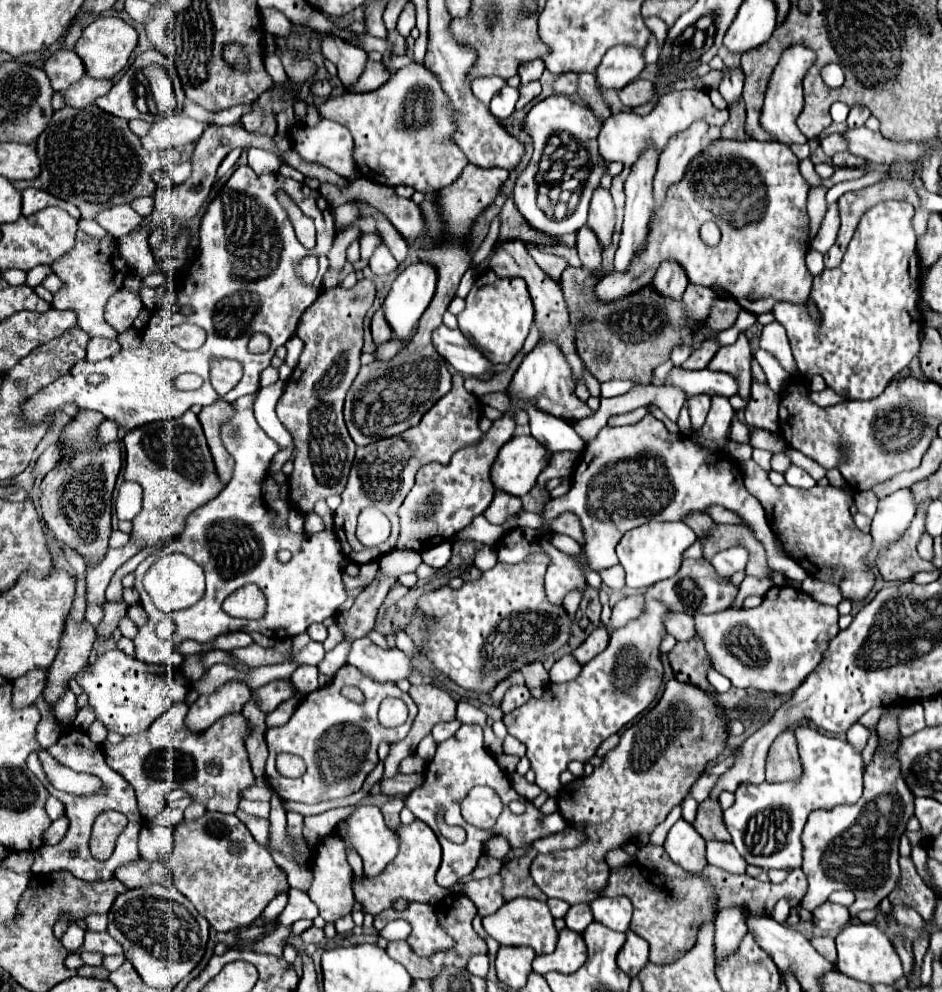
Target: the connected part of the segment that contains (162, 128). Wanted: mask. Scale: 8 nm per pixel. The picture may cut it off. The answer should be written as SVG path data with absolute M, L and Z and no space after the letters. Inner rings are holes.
M178 113L152 123L150 133L142 137L142 145L146 149L182 147L182 145L194 143L202 135L202 131L204 127L200 121L194 121L184 113Z

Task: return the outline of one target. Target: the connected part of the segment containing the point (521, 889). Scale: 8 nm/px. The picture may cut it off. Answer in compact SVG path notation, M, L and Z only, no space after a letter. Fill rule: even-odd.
M530 851L524 857L504 863L504 867L500 869L504 901L510 901L514 897L534 897L538 901L548 901L548 897L542 895L542 891L530 879L530 865L536 855L536 851Z

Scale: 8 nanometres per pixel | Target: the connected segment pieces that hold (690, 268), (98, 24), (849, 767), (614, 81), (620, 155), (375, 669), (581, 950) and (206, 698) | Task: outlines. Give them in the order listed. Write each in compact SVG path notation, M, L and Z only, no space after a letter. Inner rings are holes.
M746 139L738 143L722 143L714 141L700 157L698 167L692 167L692 177L682 179L670 187L670 195L666 197L666 207L658 211L658 223L650 229L646 251L638 259L634 259L634 271L626 271L626 275L606 275L594 287L594 297L598 301L614 301L630 297L644 287L648 287L660 267L662 261L676 261L688 275L690 283L704 287L722 287L730 293L742 309L760 315L768 313L778 299L788 299L792 303L806 301L812 287L812 275L804 265L804 255L808 251L808 231L810 219L806 211L808 185L798 171L798 159L790 151L790 147L782 147L780 143L766 141L760 143L756 139ZM712 221L722 231L722 241L718 247L706 247L700 239L700 227Z
M100 15L82 31L82 37L78 39L74 51L82 59L86 73L90 77L112 79L128 63L128 57L132 55L136 43L138 43L138 33L132 25L128 25L124 19L114 17L114 15Z
M798 725L794 729L794 735L798 739L798 751L804 767L804 775L798 781L786 781L786 783L742 783L742 787L736 789L736 801L730 809L724 811L724 823L732 835L732 843L738 849L738 853L744 857L748 865L756 865L762 869L794 869L802 863L802 845L800 845L800 833L808 819L808 815L814 809L830 809L842 803L856 803L862 797L864 789L864 759L862 753L858 753L850 741L838 739L838 737L826 737L818 733L816 729L810 729L808 725Z
M612 47L600 61L596 69L596 81L602 89L620 91L630 81L634 81L644 69L642 51L636 47Z
M682 89L682 91L668 91L666 95L662 95L656 103L656 107L648 115L638 115L634 111L620 111L620 113L610 115L604 121L602 131L598 135L600 153L610 161L624 163L624 171L612 179L612 187L610 187L610 193L614 197L614 205L618 211L624 209L624 181L628 179L630 169L638 161L638 157L648 147L654 147L656 151L664 151L666 143L672 137L686 131L698 119L704 119L710 126L722 127L729 119L729 111L728 109L716 109L704 89Z
M368 637L356 639L352 643L348 663L358 667L378 683L396 683L398 679L406 679L412 671L406 655L392 655L390 651L384 651L378 645L374 645Z
M562 929L558 937L556 951L550 955L538 955L532 963L532 969L540 975L548 971L574 973L586 961L586 943L584 937L572 929Z
M228 681L218 691L200 695L194 705L190 705L186 715L186 727L194 733L206 731L220 717L228 713L236 713L248 701L250 689L242 681Z

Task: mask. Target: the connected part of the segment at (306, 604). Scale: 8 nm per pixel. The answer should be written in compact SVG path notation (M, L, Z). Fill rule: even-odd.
M256 393L234 401L232 417L220 427L222 443L234 459L234 475L228 487L218 497L210 499L194 513L190 513L182 535L178 535L172 545L146 557L134 571L134 587L140 593L140 605L148 613L146 627L142 627L134 639L136 657L144 663L166 663L170 653L184 639L208 643L220 635L236 633L240 629L258 631L272 639L288 639L304 633L312 623L334 617L342 603L348 599L348 591L340 577L340 561L344 559L344 555L336 535L330 529L324 529L322 533L294 535L290 531L274 531L270 527L266 503L262 499L262 481L266 479L270 461L280 451L280 445L270 439L254 419L254 399ZM232 431L236 431L236 439L232 439ZM282 549L288 549L292 553L292 559L288 563L278 561L278 551ZM176 551L192 557L204 569L206 595L200 599L200 603L172 613L170 617L176 621L176 633L170 641L160 641L160 637L156 635L156 625L164 619L164 613L148 597L146 589L142 587L142 577L150 567L150 559L160 559ZM250 583L258 585L266 595L268 607L264 617L248 621L226 615L222 611L222 601L236 589Z

